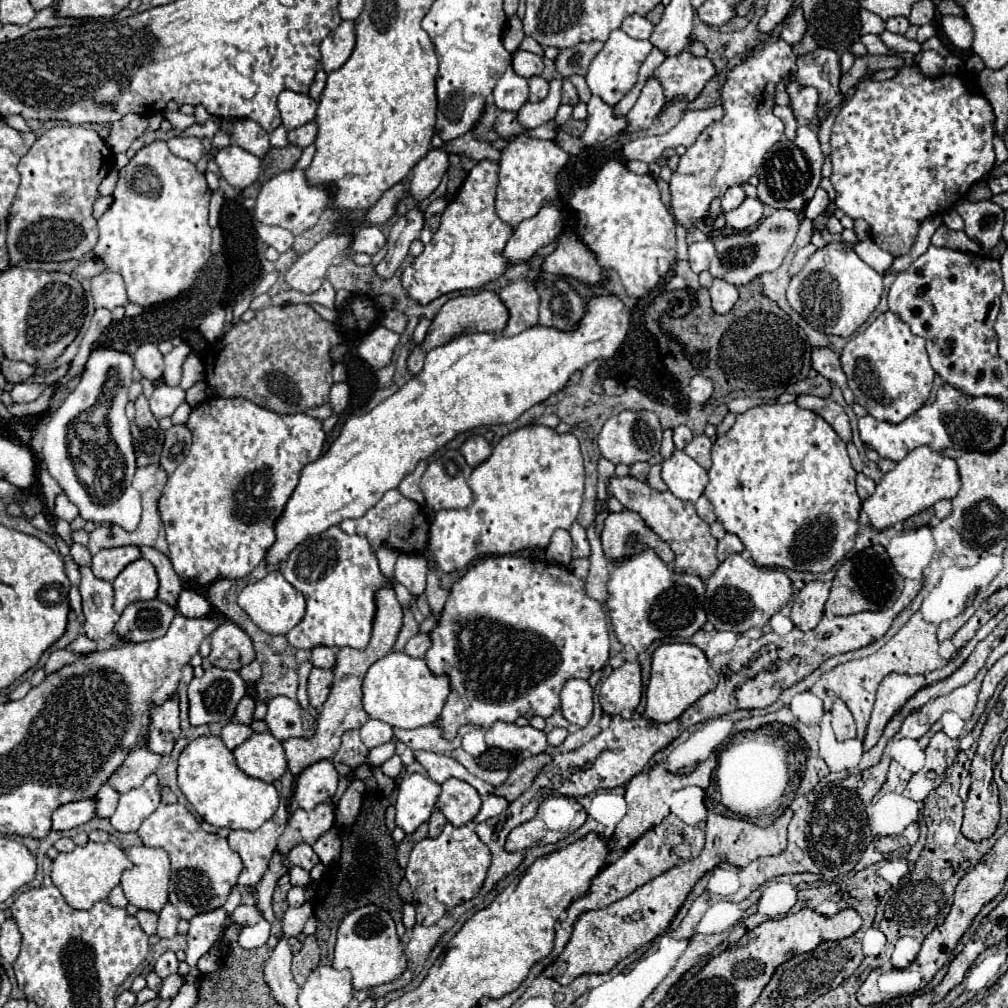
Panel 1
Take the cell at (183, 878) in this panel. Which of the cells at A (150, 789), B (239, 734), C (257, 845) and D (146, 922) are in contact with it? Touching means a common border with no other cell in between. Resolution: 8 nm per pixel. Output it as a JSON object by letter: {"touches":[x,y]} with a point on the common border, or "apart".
{"A":{"touches":[147,817]},"B":"apart","C":{"touches":[239,856]},"D":"apart"}

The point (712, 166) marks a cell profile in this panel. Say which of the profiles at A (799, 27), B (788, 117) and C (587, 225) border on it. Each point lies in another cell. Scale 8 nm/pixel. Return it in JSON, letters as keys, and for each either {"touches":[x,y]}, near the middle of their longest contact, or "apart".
{"A":{"touches":[786,42]},"B":{"touches":[779,120]},"C":{"touches":[672,217]}}

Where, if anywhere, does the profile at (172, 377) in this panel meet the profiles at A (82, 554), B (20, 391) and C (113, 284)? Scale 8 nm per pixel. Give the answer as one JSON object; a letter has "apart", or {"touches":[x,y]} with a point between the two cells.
{"A":"apart","B":"apart","C":"apart"}

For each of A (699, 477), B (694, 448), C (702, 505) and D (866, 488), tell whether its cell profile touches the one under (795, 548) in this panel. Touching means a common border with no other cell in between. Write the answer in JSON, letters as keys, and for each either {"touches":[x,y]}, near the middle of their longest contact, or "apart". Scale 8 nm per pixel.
{"A":{"touches":[708,481]},"B":{"touches":[710,456]},"C":{"touches":[711,505]},"D":{"touches":[855,488]}}

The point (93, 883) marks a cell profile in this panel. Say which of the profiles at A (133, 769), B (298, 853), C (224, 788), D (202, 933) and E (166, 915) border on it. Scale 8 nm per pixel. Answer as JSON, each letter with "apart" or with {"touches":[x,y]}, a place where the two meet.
{"A":"apart","B":"apart","C":"apart","D":"apart","E":"apart"}

